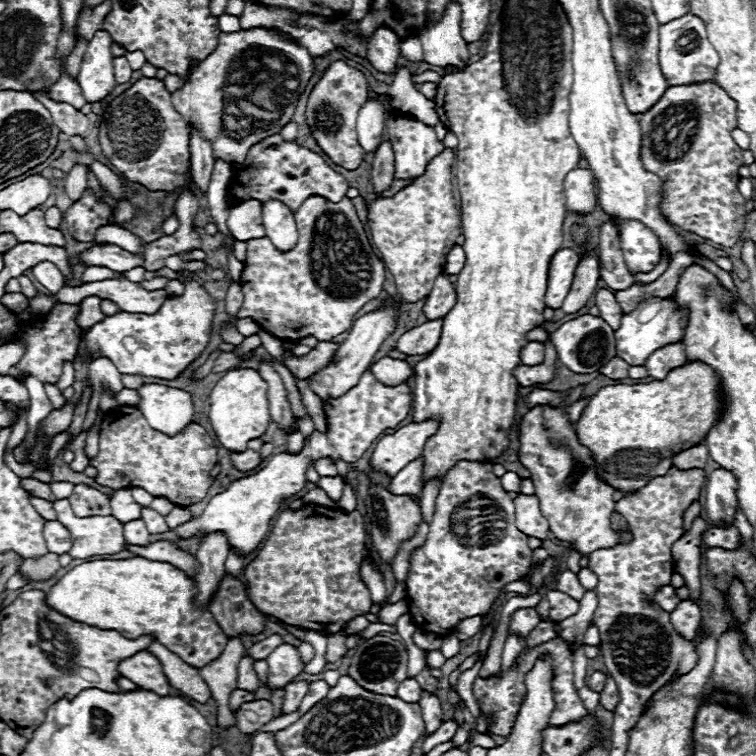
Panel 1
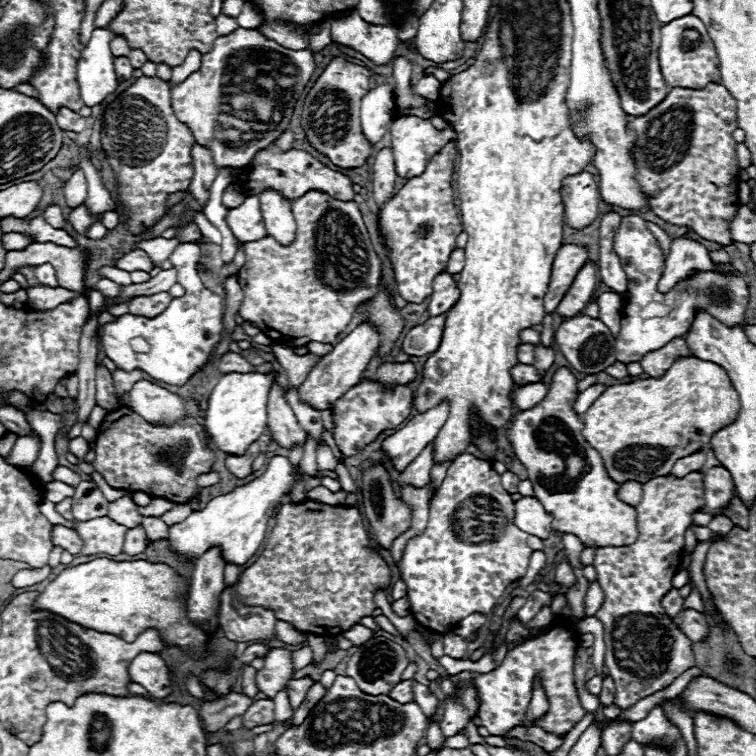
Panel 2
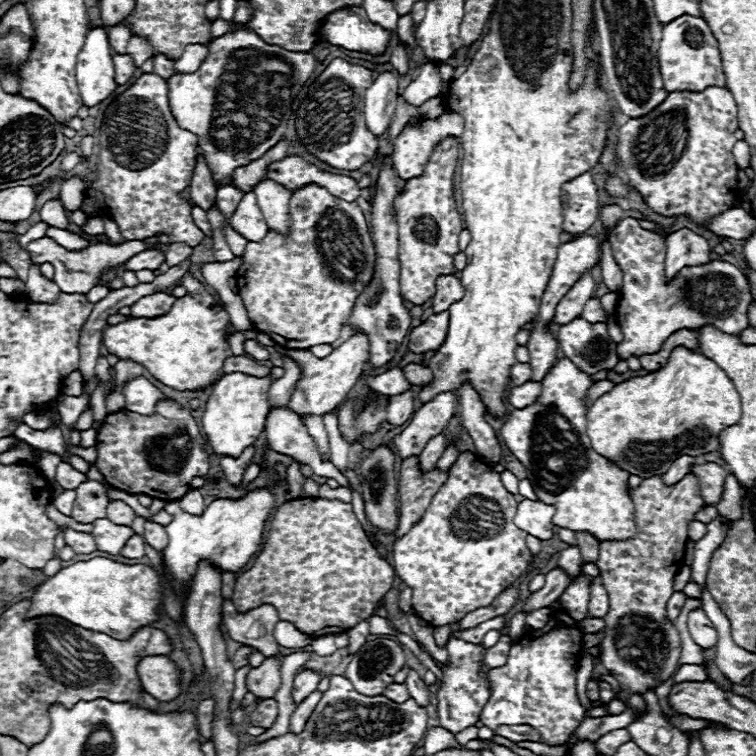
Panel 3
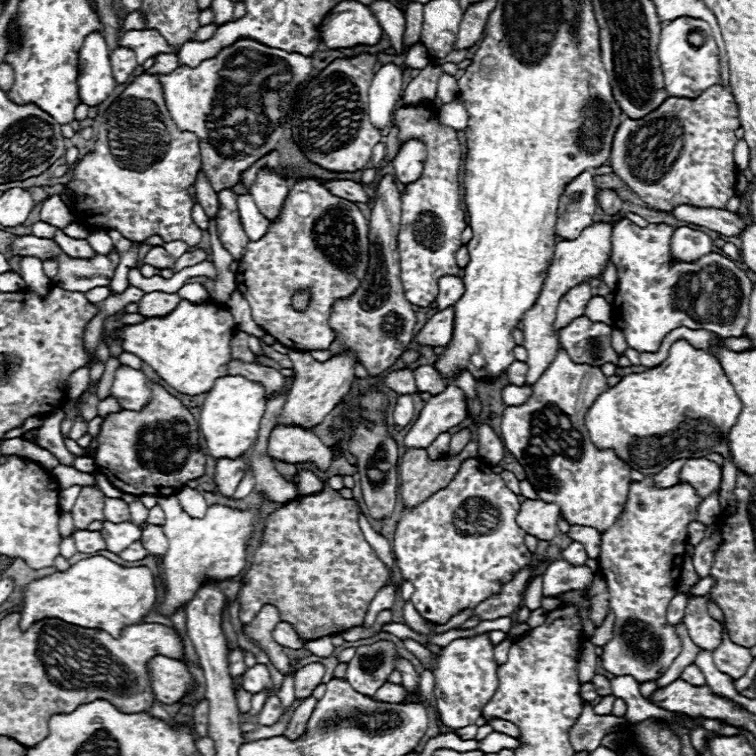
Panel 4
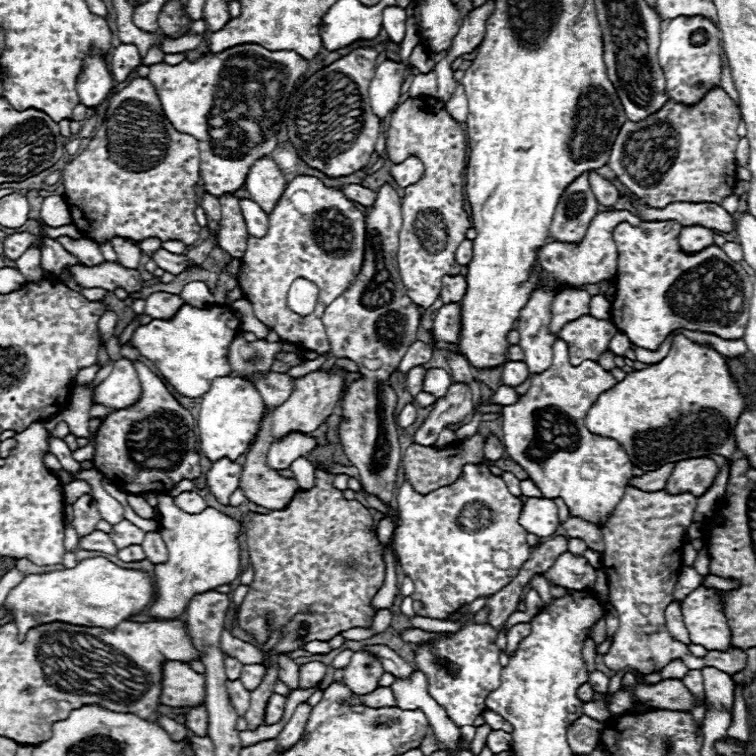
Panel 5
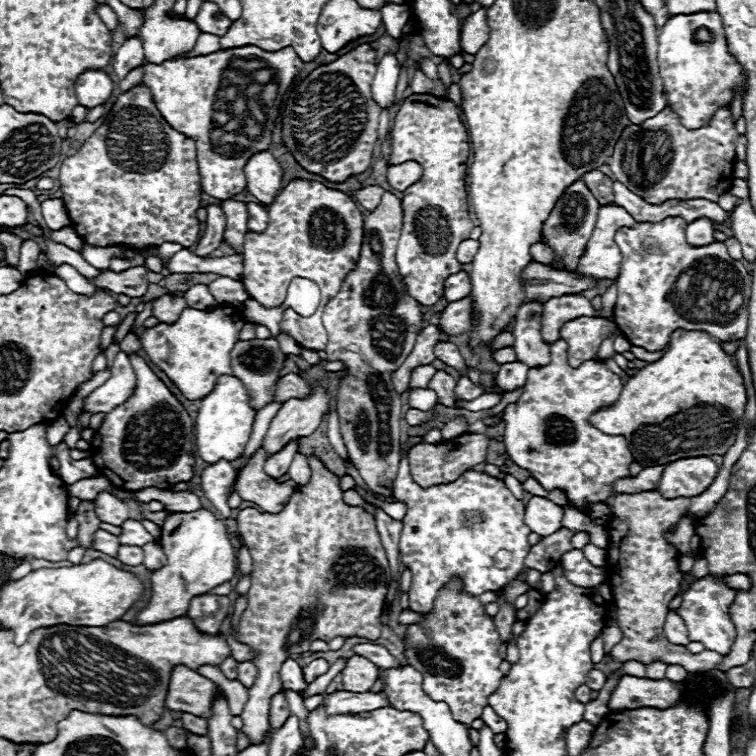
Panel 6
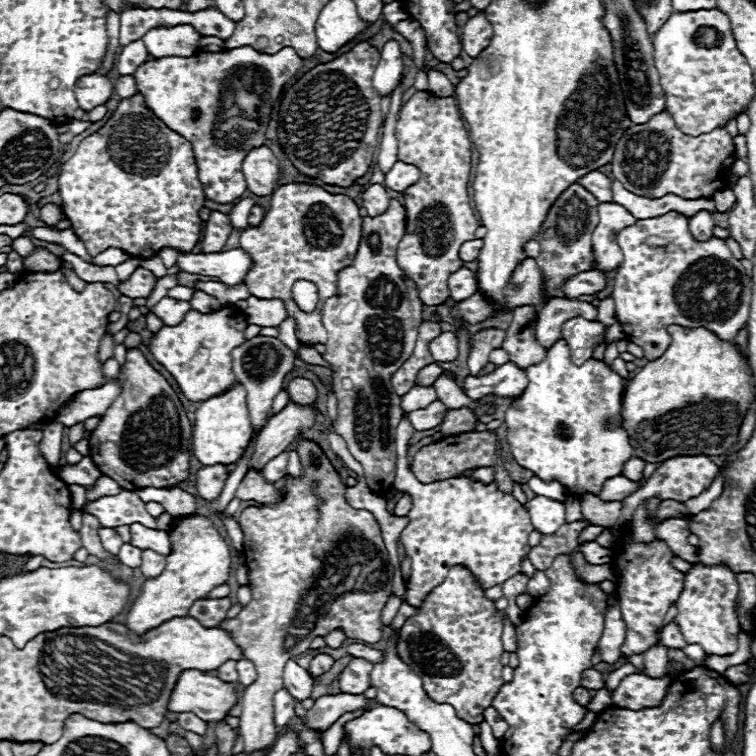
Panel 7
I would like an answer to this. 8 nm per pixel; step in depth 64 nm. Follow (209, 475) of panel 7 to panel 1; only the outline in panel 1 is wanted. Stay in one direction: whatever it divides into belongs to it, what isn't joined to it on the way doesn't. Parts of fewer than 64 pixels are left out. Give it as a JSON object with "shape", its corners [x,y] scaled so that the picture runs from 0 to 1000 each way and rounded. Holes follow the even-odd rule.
{"shape":[[[339,579],[331,585],[331,593],[325,598],[307,598],[307,614],[315,619],[315,622],[336,622],[339,616],[344,616],[347,611],[347,603],[344,603],[344,593],[347,593],[347,582]]]}

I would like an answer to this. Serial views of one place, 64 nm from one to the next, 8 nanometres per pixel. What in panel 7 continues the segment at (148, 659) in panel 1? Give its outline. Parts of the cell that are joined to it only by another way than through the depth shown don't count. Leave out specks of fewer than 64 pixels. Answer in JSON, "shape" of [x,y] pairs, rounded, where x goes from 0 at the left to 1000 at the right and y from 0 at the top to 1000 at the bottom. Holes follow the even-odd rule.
{"shape":[[[243,886],[228,913],[222,939],[254,942],[272,955],[286,955],[304,942],[310,929],[310,905],[294,902],[265,886]]]}

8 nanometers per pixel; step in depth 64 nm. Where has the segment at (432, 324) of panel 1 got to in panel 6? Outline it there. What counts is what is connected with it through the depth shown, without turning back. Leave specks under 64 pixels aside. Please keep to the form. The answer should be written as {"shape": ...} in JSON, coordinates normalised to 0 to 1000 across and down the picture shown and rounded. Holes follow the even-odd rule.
{"shape":[[[622,394],[606,397],[606,399],[595,399],[585,415],[582,415],[582,437],[598,447],[606,442],[614,442],[622,437]]]}

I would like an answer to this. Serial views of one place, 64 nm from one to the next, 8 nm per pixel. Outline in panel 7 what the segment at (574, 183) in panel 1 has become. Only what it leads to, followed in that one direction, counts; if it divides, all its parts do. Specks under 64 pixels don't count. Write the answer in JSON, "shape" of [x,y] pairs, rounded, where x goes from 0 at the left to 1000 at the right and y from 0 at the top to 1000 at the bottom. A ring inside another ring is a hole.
{"shape":[[[765,241],[751,246],[738,265],[730,270],[725,288],[720,291],[712,320],[717,325],[717,336],[709,341],[714,357],[725,368],[725,381],[735,381],[743,376],[749,365],[759,365],[765,360],[783,357],[783,307],[791,296],[791,265]]]}

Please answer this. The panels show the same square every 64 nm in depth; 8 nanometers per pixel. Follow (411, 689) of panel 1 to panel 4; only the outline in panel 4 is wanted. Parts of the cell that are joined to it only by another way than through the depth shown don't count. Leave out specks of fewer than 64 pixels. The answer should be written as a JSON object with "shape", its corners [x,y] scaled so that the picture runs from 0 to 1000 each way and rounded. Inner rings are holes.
{"shape":[[[511,902],[497,918],[495,918],[495,926],[505,926],[505,929],[521,929],[521,931],[529,931],[534,929],[534,921],[537,921],[537,910],[529,907],[529,905],[516,905]]]}

